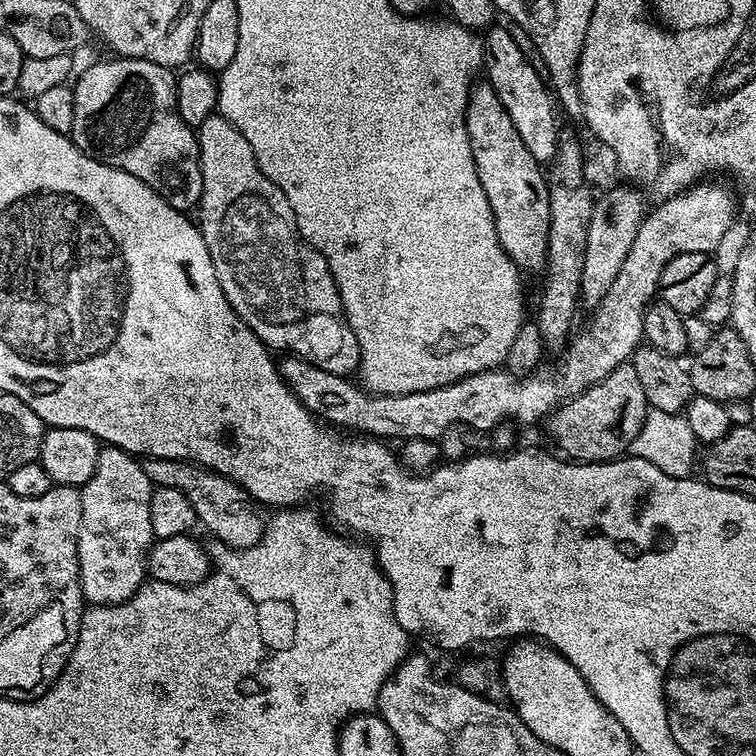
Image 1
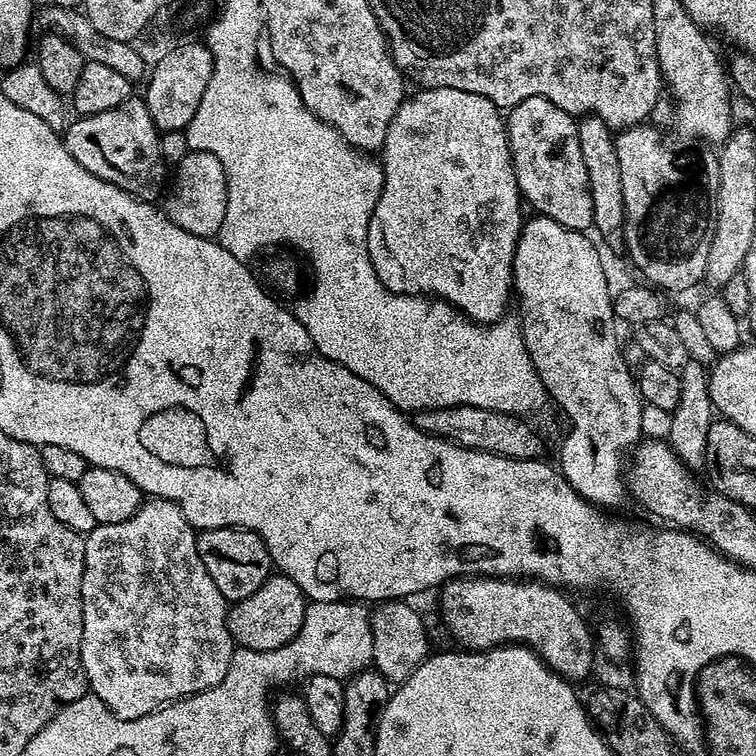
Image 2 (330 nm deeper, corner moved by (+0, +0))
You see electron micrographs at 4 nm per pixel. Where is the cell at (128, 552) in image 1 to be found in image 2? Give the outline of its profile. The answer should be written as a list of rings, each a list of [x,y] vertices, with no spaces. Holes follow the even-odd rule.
[[[148,498],[130,518],[116,521],[113,524],[97,524],[91,532],[83,537],[84,573],[82,574],[82,646],[80,661],[84,667],[84,679],[91,695],[97,696],[118,718],[133,720],[155,712],[157,708],[171,704],[174,700],[183,700],[185,696],[197,696],[208,688],[218,686],[226,678],[226,670],[232,661],[234,641],[228,632],[226,623],[228,608],[224,596],[218,590],[214,578],[202,566],[196,549],[197,533],[184,516],[184,511],[175,500]]]

